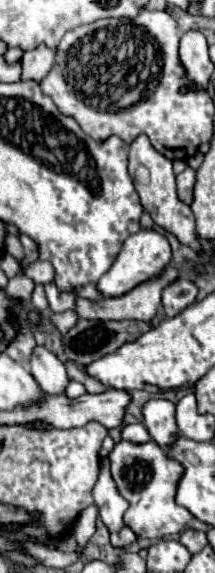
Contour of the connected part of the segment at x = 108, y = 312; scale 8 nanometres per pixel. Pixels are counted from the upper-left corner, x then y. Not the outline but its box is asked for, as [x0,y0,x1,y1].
[75,268,177,322]

